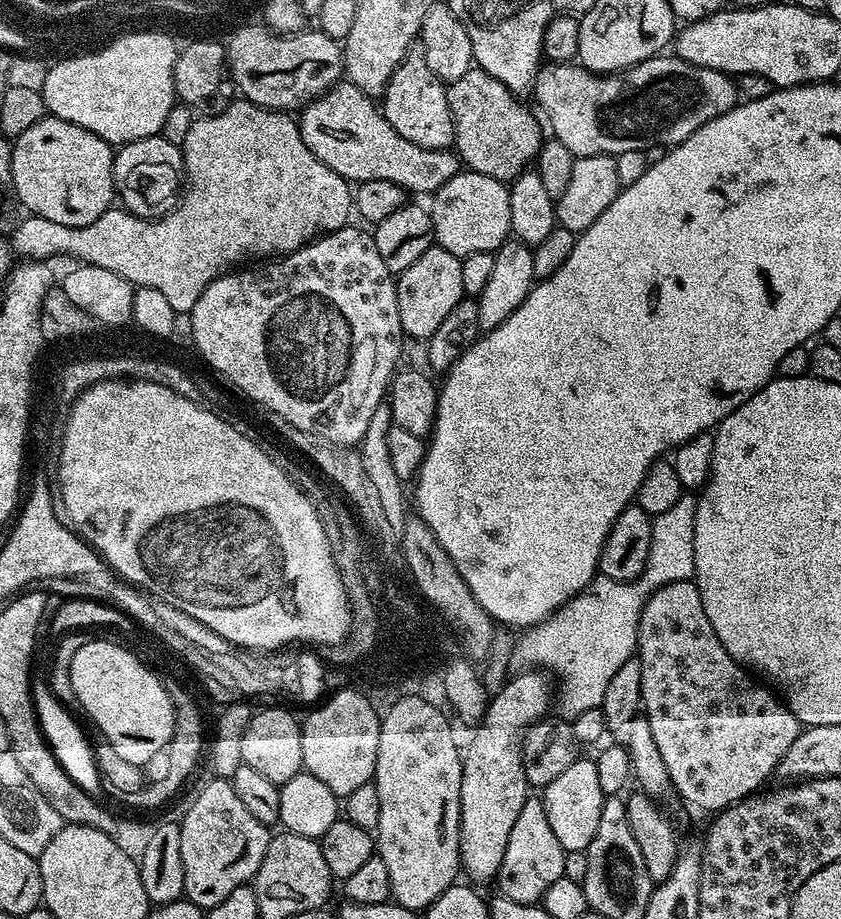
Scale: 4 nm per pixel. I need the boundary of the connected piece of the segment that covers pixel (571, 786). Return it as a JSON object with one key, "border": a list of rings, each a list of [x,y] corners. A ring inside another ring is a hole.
{"border":[[[577,758],[550,786],[542,790],[546,819],[554,829],[554,838],[564,847],[565,853],[587,852],[594,834],[598,830],[598,821],[602,818],[602,806],[606,799],[602,785],[598,783],[598,766],[595,759]]]}

